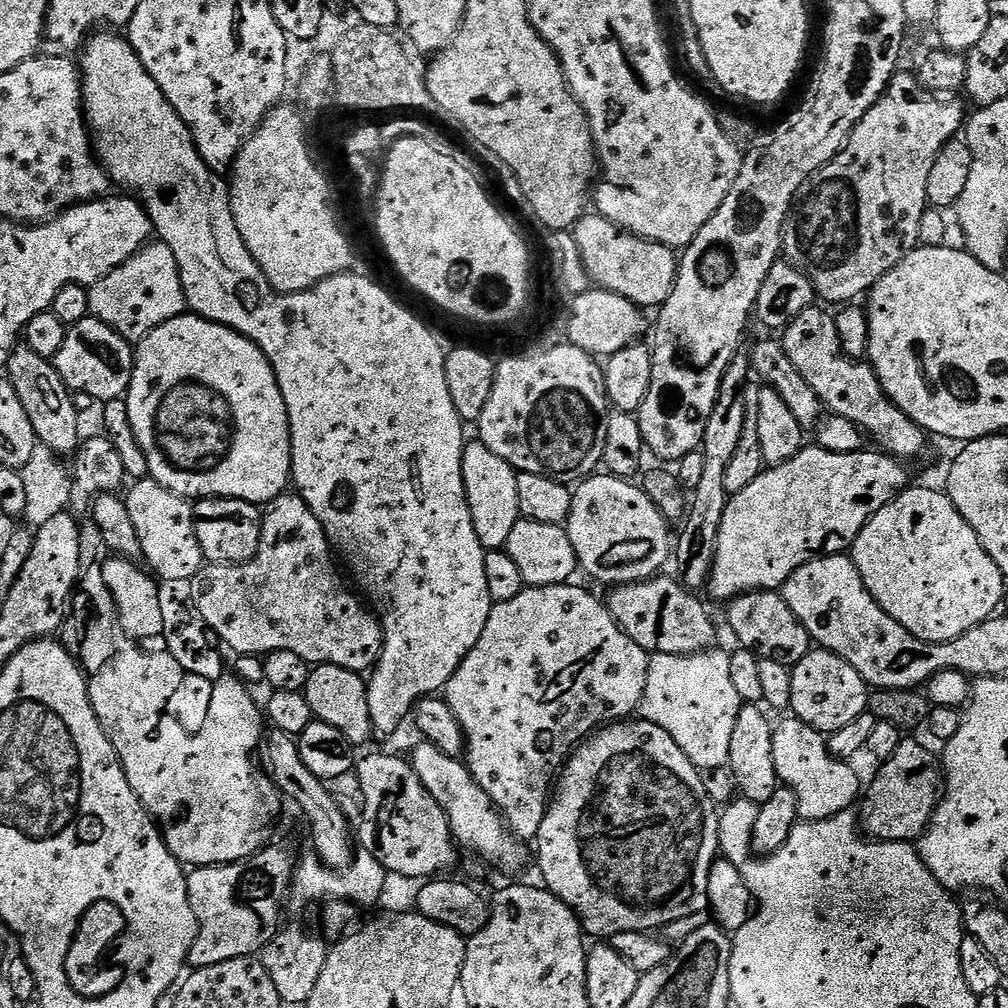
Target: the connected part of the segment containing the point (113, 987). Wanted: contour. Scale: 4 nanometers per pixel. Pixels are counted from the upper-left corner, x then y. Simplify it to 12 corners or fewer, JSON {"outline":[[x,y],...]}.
{"outline":[[120,904],[80,910],[62,972],[82,1002],[126,988]]}

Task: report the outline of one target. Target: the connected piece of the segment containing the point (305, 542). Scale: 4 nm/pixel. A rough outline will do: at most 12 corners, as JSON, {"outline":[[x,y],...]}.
{"outline":[[298,494],[190,582],[229,649],[375,668],[384,628]]}

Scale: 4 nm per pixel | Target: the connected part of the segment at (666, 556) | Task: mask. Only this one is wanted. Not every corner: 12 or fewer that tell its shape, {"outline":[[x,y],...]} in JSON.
{"outline":[[577,483],[576,563],[607,586],[669,563],[669,521],[639,483]]}

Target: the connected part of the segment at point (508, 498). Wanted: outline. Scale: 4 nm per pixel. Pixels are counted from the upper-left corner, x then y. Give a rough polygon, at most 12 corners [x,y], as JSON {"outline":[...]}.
{"outline":[[465,443],[464,489],[486,550],[522,519],[515,468]]}

